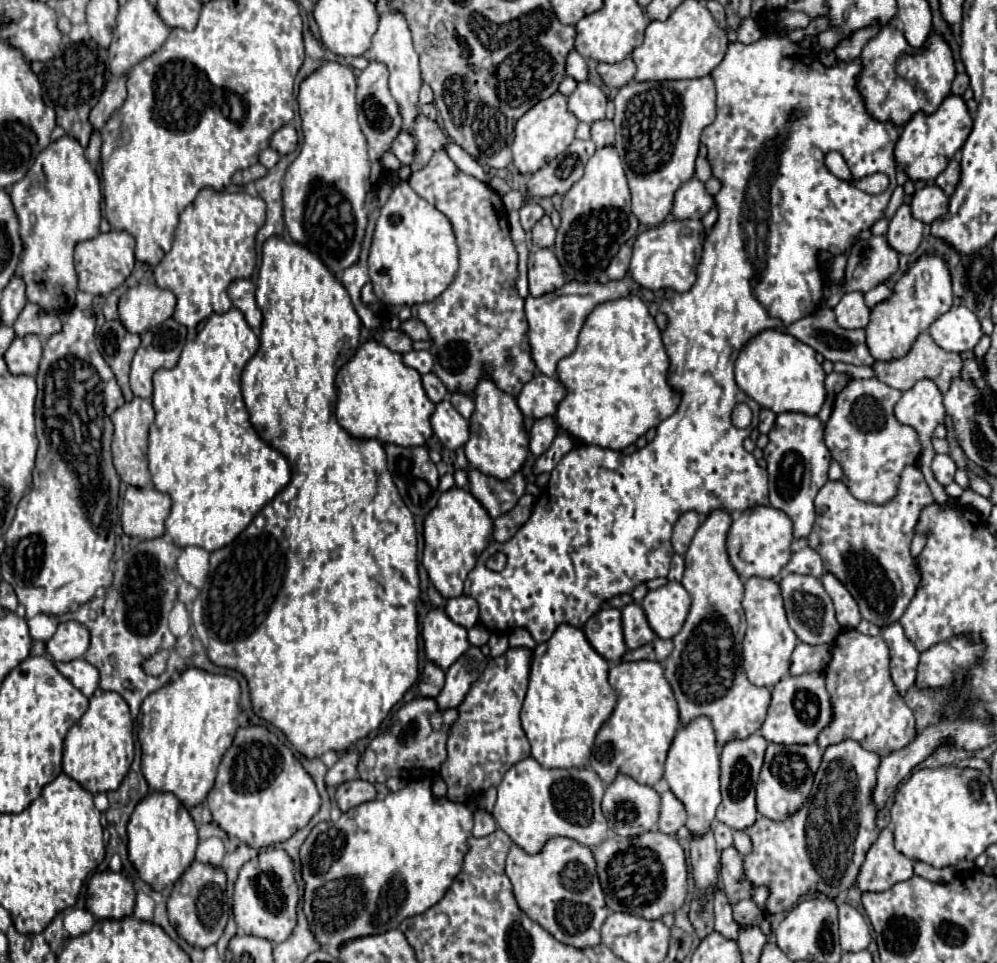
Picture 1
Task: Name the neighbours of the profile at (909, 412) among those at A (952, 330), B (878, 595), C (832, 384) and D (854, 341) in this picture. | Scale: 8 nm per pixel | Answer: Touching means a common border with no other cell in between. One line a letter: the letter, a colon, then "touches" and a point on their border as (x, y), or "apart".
A: apart
B: touches (926, 482)
C: apart
D: apart

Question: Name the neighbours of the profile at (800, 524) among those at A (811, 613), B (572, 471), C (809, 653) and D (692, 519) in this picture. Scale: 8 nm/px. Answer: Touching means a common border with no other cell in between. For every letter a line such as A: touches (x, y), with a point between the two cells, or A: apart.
A: apart
B: touches (768, 485)
C: apart
D: apart

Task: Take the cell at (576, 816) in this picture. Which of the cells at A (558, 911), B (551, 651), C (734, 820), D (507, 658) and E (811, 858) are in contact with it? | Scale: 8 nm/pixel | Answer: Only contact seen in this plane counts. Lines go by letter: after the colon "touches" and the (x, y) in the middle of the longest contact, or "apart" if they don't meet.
A: touches (549, 839)
B: touches (555, 768)
C: apart
D: touches (510, 767)
E: apart

